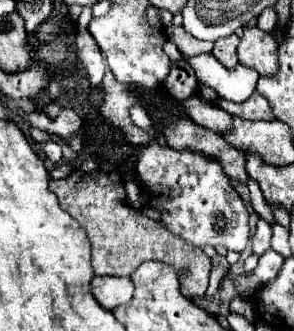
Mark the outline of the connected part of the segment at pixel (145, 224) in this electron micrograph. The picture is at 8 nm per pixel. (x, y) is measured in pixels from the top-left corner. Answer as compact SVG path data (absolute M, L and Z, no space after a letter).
M91 157L65 179L51 179L49 189L59 197L61 207L87 231L93 247L95 275L131 275L143 261L161 261L175 267L185 297L205 295L211 259L199 247L191 247L191 243L183 243L183 239L171 235L159 221L149 219L141 211L131 211L123 177L114 164Z

